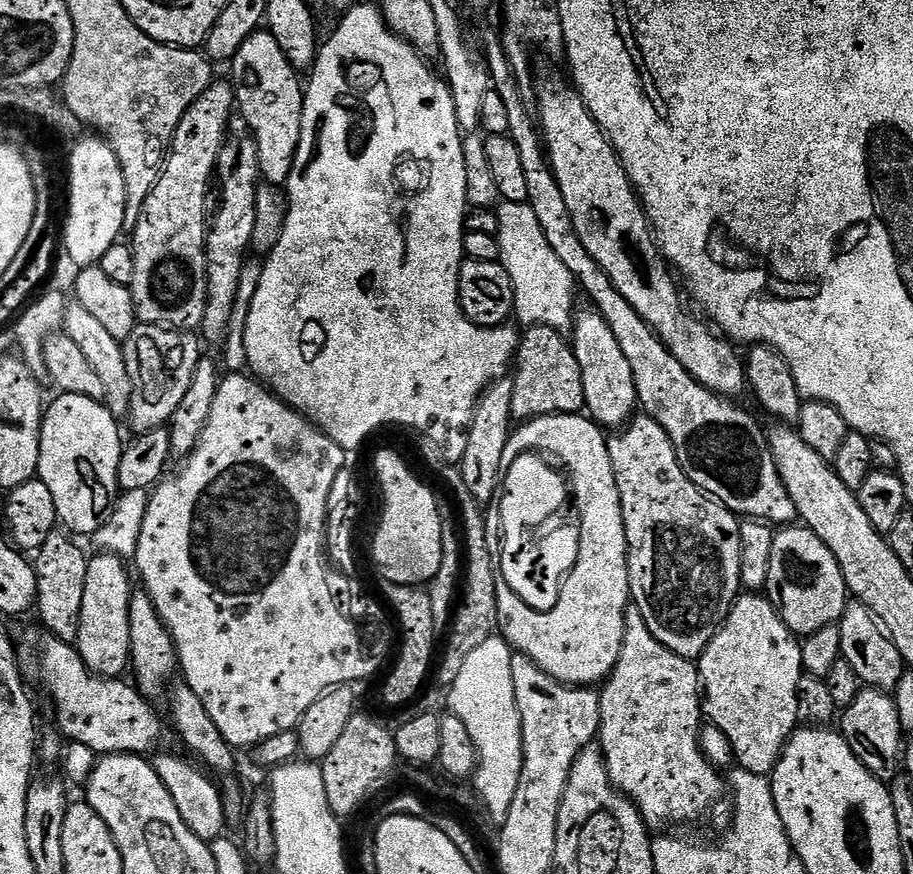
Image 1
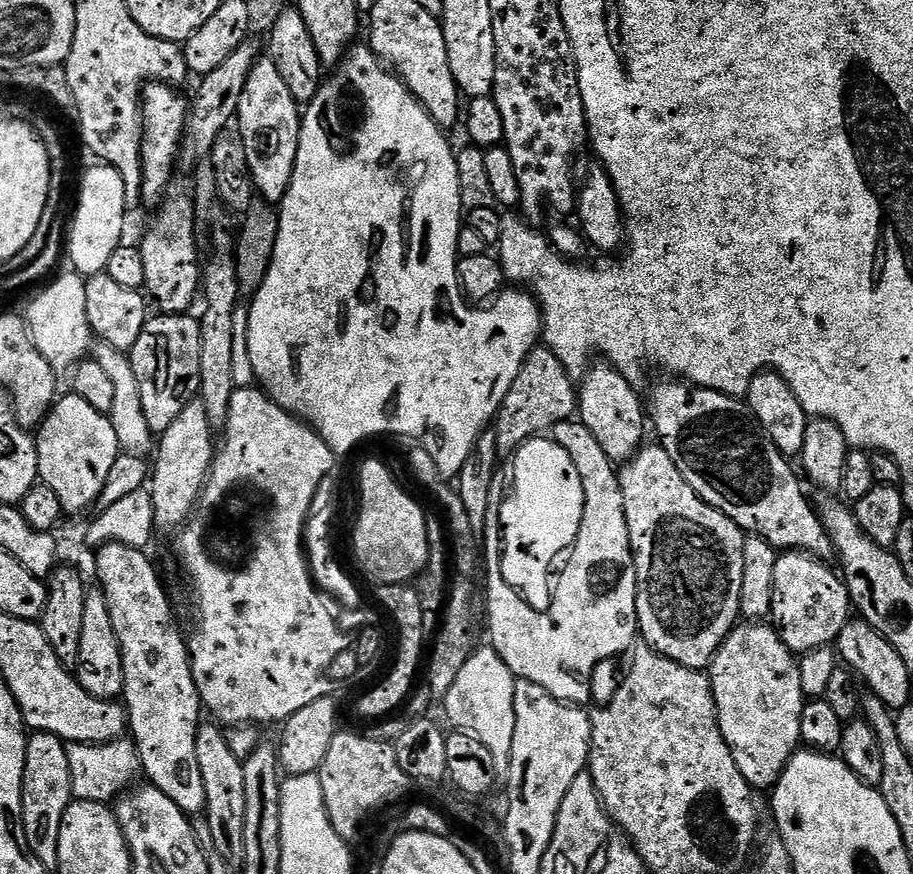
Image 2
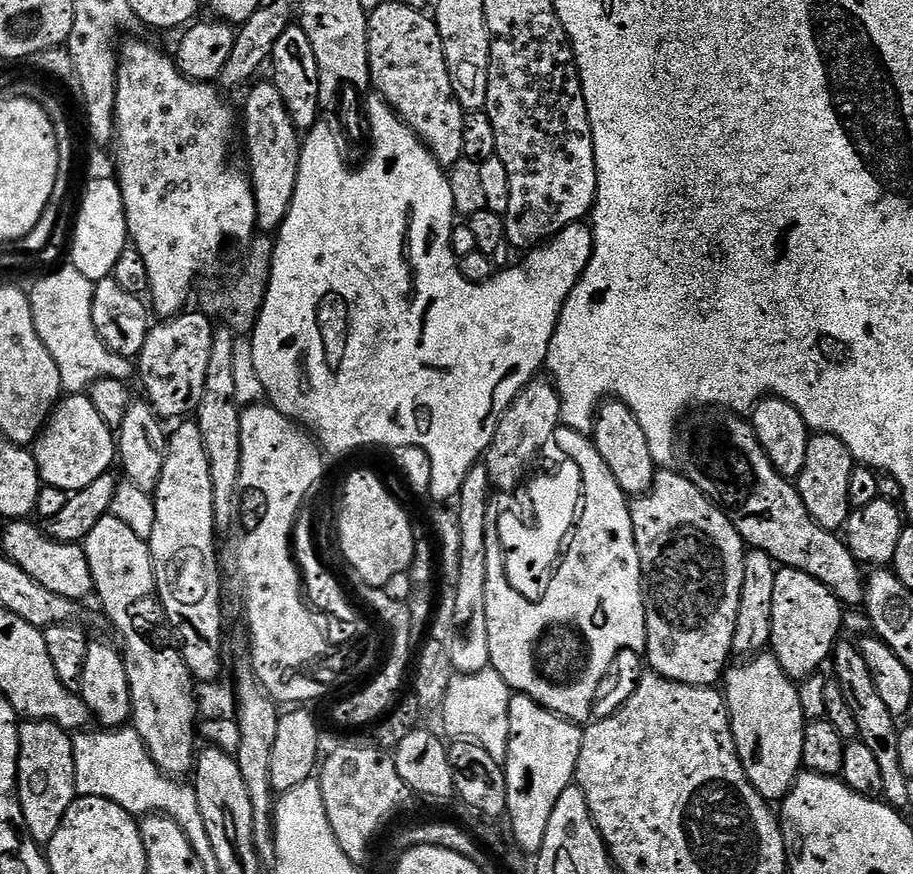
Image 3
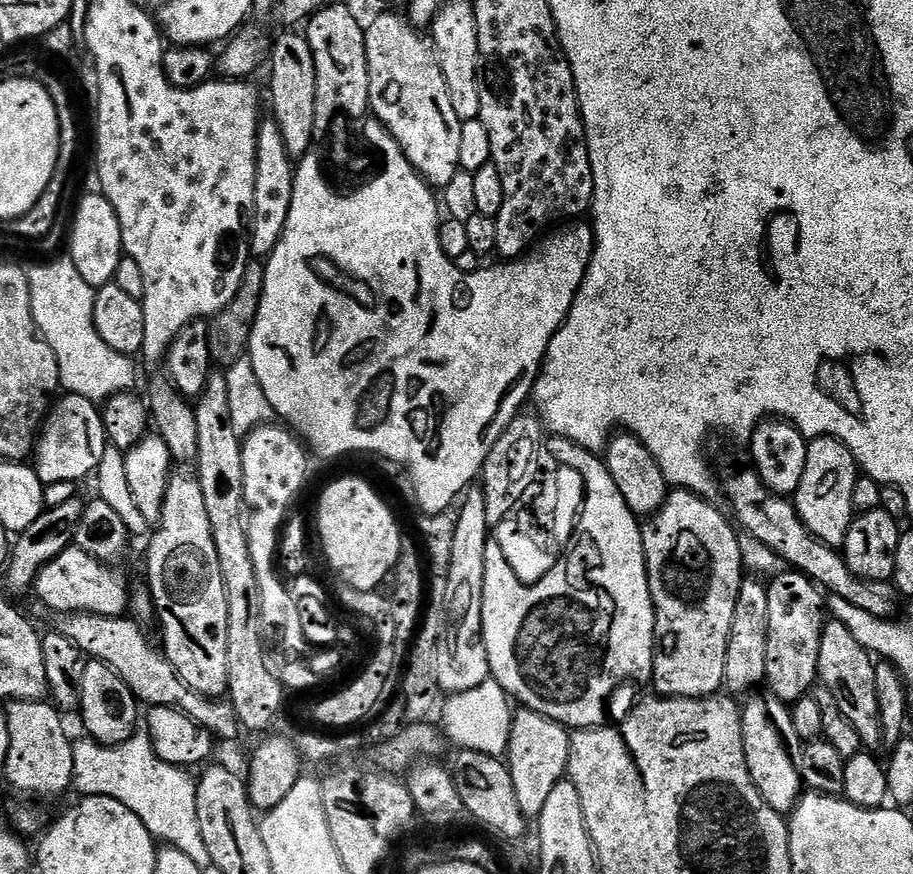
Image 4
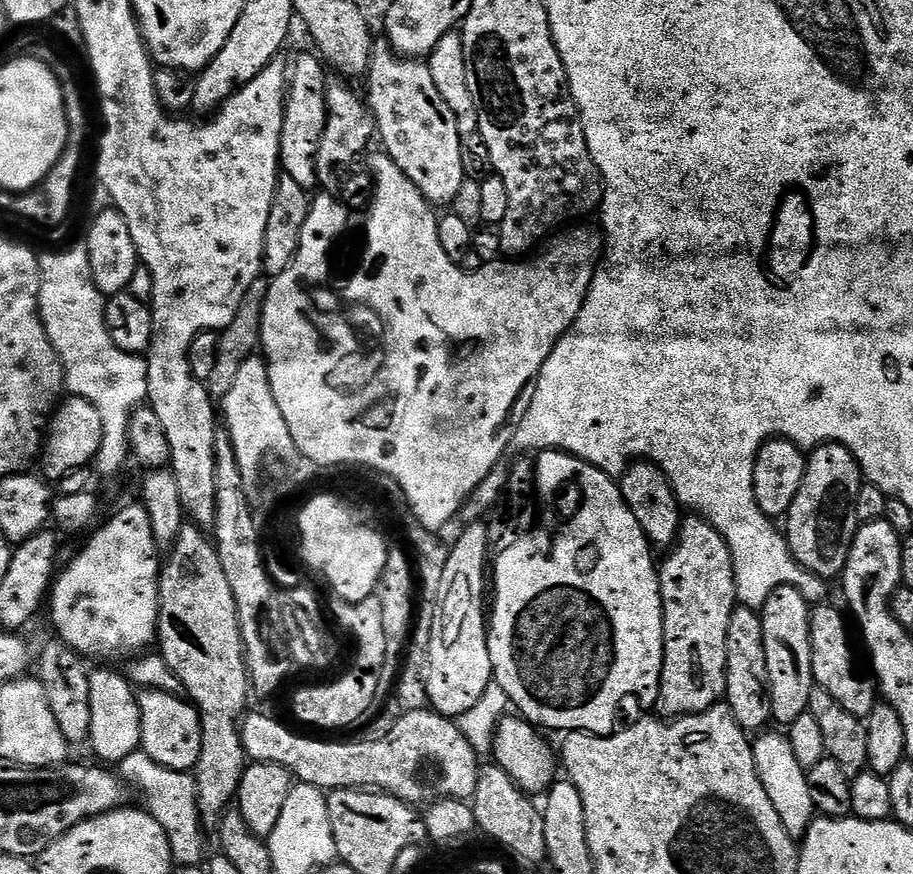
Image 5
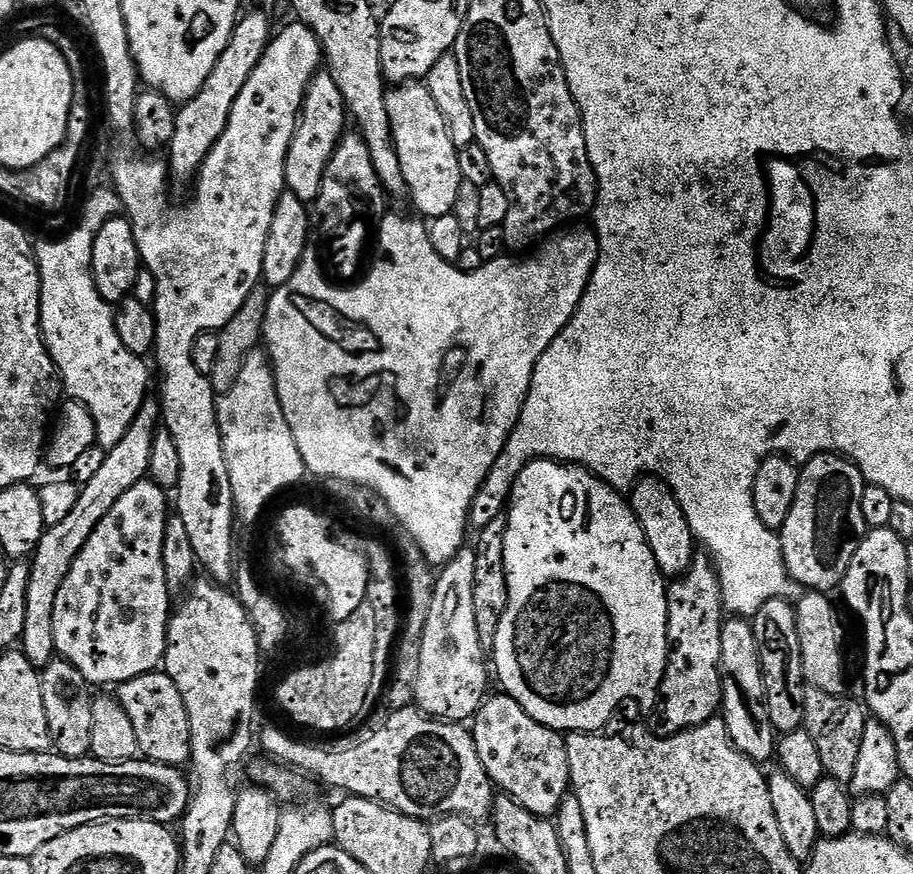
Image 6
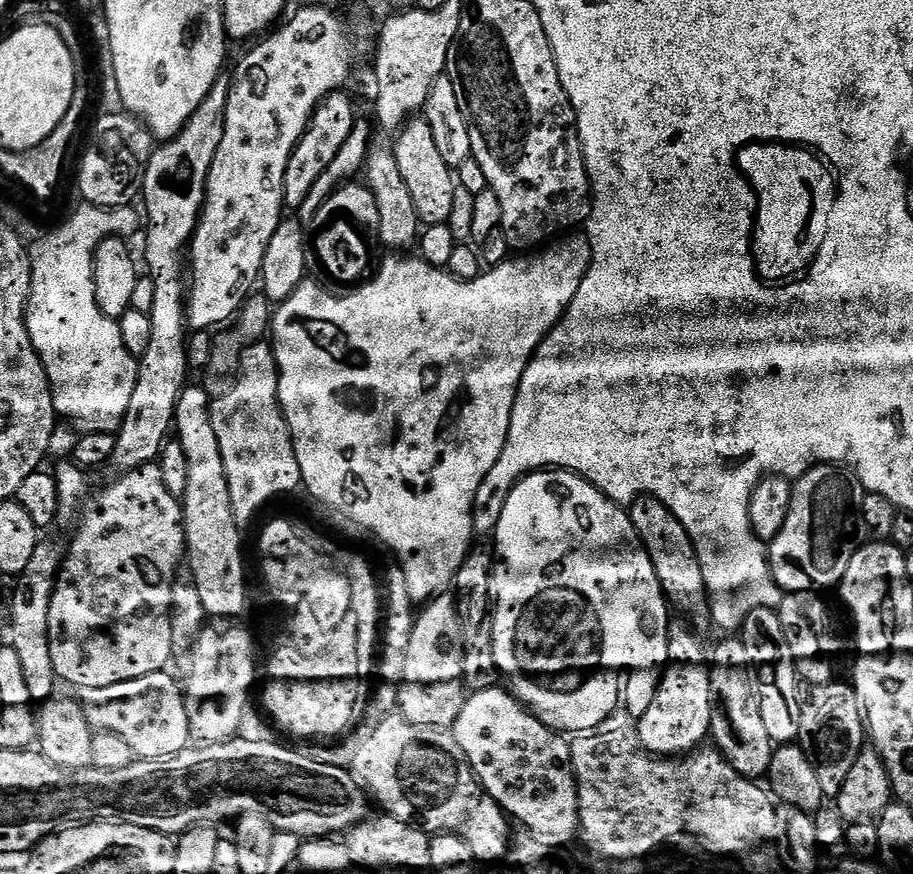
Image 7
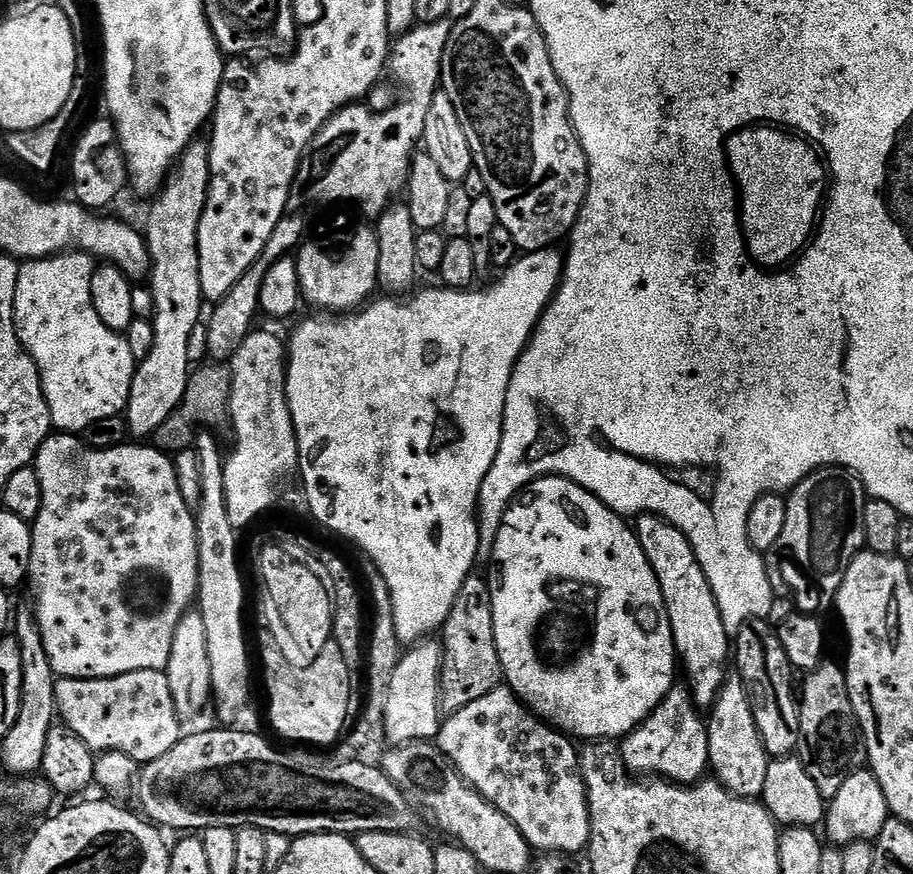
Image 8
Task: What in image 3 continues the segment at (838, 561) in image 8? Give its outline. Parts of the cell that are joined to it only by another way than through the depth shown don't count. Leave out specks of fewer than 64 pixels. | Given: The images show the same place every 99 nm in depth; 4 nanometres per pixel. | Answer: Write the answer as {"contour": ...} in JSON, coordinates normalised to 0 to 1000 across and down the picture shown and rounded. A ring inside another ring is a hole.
{"contour":[[[894,497],[885,505],[883,515],[883,533],[878,533],[878,542],[874,547],[876,569],[890,595],[901,604],[920,606],[929,598],[929,566],[931,565],[931,542],[935,527],[931,515],[917,499]]]}

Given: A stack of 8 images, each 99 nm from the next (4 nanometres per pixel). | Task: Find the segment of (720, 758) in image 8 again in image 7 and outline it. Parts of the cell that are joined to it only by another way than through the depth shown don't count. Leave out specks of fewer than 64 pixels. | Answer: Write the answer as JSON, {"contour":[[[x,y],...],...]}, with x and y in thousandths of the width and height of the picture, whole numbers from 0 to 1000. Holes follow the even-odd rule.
{"contour":[[[793,730],[784,747],[779,747],[778,755],[782,793],[779,846],[784,846],[783,855],[808,881],[808,886],[819,892],[831,894],[841,887],[848,852],[835,823],[832,788],[826,777],[814,731]]]}

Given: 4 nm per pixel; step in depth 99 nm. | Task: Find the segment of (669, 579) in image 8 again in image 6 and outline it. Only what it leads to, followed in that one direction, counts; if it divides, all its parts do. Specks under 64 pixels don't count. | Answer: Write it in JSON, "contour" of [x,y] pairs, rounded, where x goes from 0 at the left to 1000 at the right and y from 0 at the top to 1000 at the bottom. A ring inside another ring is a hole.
{"contour":[[[706,542],[692,555],[686,571],[703,602],[703,611],[708,611],[708,620],[724,656],[732,661],[743,659],[757,645],[760,614],[751,597],[751,588],[747,588],[747,579],[743,579],[743,570],[738,570],[732,553],[721,545]]]}

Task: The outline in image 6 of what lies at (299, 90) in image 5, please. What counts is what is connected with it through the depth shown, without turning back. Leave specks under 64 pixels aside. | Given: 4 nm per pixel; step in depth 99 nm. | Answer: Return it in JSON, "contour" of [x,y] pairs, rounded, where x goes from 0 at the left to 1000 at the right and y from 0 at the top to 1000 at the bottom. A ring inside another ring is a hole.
{"contour":[[[357,80],[347,82],[333,105],[333,120],[329,127],[329,138],[324,141],[324,152],[315,168],[311,186],[311,213],[338,236],[345,235],[354,213],[354,200],[358,188],[379,154],[377,141],[382,141],[381,125],[377,121],[375,106],[366,89]]]}

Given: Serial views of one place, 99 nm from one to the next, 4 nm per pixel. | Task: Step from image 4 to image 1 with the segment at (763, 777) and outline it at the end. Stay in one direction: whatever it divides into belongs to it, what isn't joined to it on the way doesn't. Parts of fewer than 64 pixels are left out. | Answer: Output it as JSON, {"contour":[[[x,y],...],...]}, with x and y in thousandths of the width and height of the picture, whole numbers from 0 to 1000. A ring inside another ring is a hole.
{"contour":[[[815,680],[765,753],[769,815],[797,846],[812,880],[841,888],[874,833],[874,780],[881,769],[877,733],[854,711],[840,684]]]}

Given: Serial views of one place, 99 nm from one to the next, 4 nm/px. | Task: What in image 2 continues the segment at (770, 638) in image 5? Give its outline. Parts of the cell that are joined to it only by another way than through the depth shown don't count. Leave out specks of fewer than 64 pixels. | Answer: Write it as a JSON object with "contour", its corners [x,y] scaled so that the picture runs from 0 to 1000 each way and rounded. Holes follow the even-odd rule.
{"contour":[[[859,629],[849,637],[848,689],[844,713],[869,748],[880,748],[915,738],[934,699],[928,667],[907,651],[908,646],[886,632]]]}

